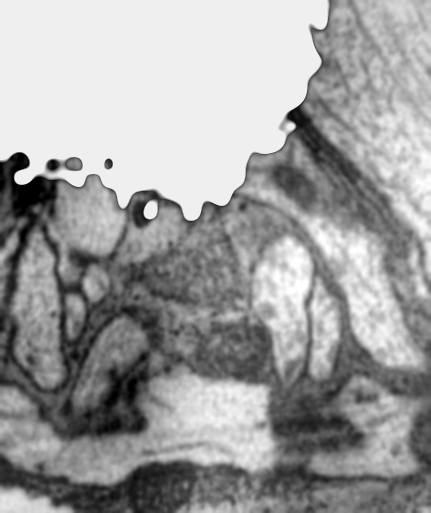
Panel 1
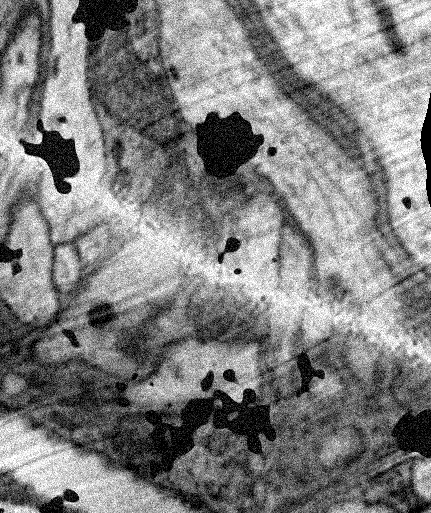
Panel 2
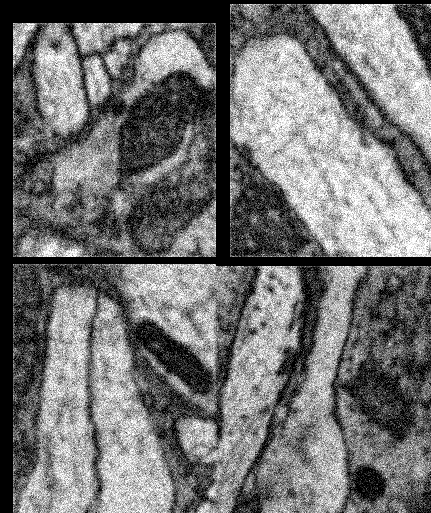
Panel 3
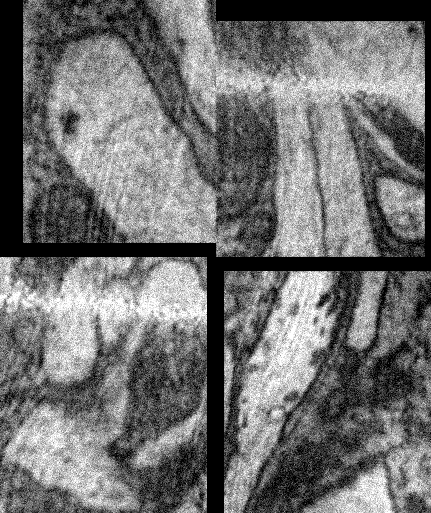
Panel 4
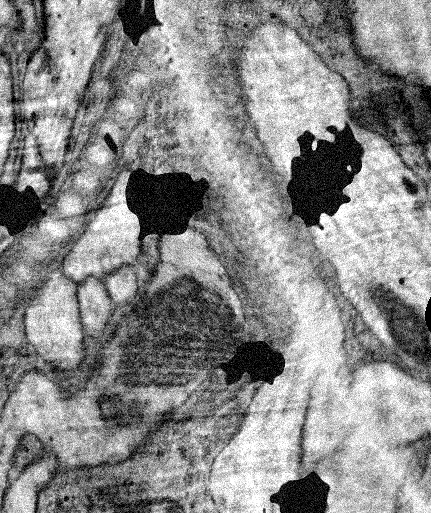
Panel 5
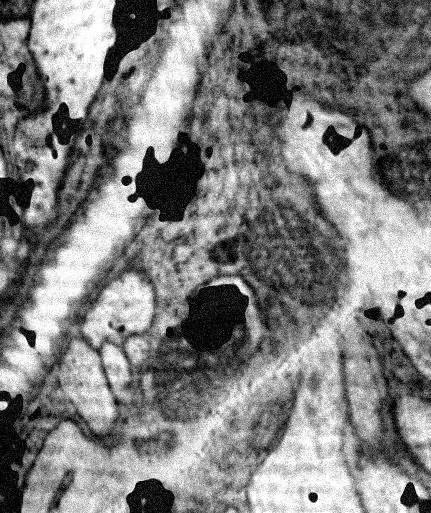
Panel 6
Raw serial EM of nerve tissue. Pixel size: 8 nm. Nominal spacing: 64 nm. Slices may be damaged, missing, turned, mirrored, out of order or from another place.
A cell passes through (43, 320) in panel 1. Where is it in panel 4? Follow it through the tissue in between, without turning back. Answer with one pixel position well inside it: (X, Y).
(69, 343)

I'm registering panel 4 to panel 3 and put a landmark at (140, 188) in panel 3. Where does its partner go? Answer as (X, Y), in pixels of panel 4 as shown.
(152, 454)

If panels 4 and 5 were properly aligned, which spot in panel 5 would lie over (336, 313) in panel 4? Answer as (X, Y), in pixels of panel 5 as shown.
(107, 0)

